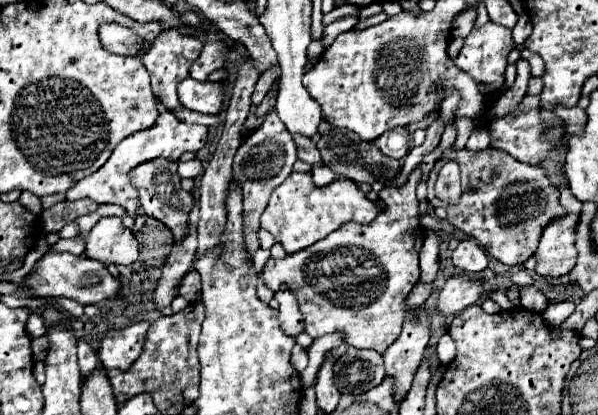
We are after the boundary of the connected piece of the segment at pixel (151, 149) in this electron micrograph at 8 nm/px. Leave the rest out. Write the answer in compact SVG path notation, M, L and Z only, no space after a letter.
M162 113L156 121L156 125L152 129L146 131L138 131L128 135L118 147L116 153L112 153L112 157L106 161L104 167L100 167L96 173L80 179L76 185L72 185L72 189L66 193L66 199L70 201L78 201L78 199L92 199L96 203L114 203L124 207L124 211L134 219L138 215L138 207L140 207L140 199L138 199L138 191L136 187L130 183L130 171L146 161L164 157L168 161L178 161L182 153L192 151L198 153L208 137L208 129L204 125L186 125L182 121L178 121L172 113Z

